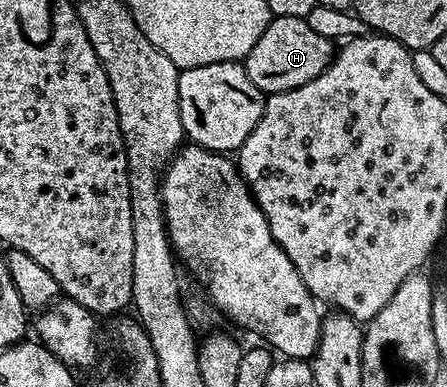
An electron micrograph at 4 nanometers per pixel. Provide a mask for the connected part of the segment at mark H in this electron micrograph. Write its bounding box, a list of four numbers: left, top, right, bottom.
[243,17,334,96]

